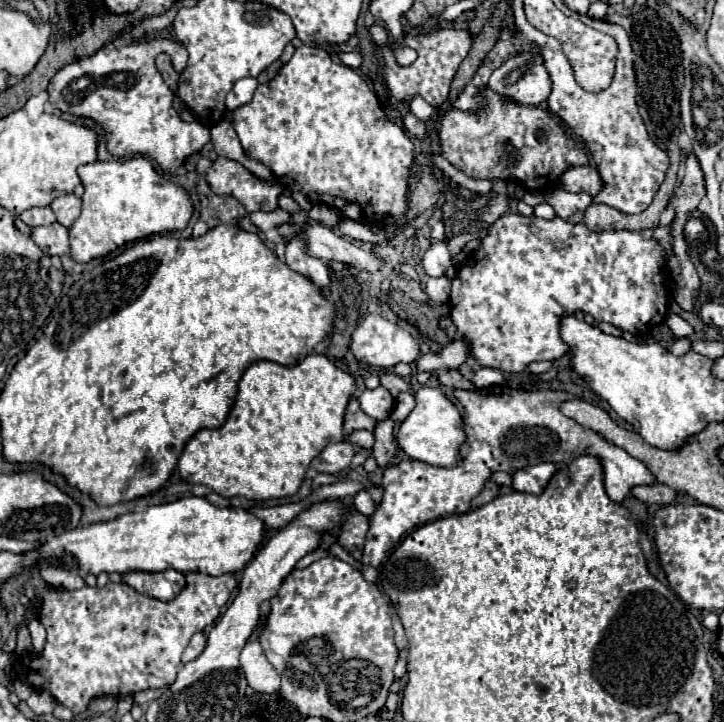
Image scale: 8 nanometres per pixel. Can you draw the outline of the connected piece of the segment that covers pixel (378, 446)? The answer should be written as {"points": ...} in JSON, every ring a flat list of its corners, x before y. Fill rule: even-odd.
{"points":[[383,420,375,428,375,444,373,444,373,458,377,460,379,468,385,468,391,458,395,456,395,436,393,436,393,420]]}

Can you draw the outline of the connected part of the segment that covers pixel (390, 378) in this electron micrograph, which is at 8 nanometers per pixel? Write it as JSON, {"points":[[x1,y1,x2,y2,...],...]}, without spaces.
{"points":[[381,374,381,386,387,388,393,398,397,398,401,392,409,390,409,384,397,374]]}

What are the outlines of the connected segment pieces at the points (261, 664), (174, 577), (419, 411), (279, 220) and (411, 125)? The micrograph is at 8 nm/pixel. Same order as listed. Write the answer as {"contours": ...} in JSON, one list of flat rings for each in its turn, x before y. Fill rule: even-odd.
{"contours":[[[257,640,249,642,241,650,241,666,245,672,245,678,249,686,257,692,277,692,281,684,281,676,275,672,275,668,265,658,265,652]],[[169,568,167,572,125,572,121,574,125,584,131,584,137,592,159,600,173,600,185,586,185,576]],[[423,386,415,394,415,408,401,424,397,432,399,448,411,458,435,466,453,466,457,462,457,450,465,442,463,418,453,398,447,396,443,386]],[[277,208,275,212,253,212,251,214,251,222,261,230,266,241,275,246,276,255,283,262,285,262,285,246,280,242,276,228,279,224,285,224,289,216,291,214,281,208]],[[407,112,403,122,405,122,405,128,407,128,413,136,417,136,417,138,423,138,423,136,425,136,427,124,425,124,421,118,417,118,413,112]]]}

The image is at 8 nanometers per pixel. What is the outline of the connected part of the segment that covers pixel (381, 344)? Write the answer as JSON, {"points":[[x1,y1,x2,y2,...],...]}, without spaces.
{"points":[[367,314,365,318,361,318,357,328,353,330,349,350,353,352,353,356,359,362,375,366,375,368,381,368,381,370,393,368,399,362,411,364,411,362,415,362,419,358,419,346,415,342,415,338,407,330,403,330,399,324,389,322,381,314]]}

